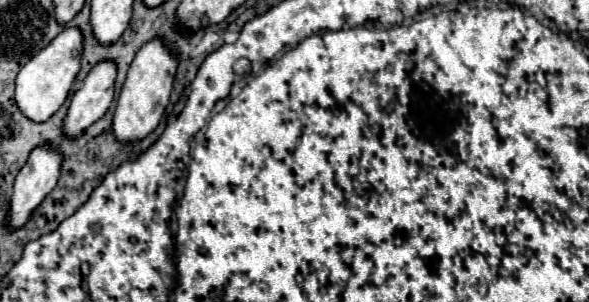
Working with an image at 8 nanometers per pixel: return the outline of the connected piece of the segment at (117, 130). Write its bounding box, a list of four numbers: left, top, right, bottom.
[113,41,177,143]

